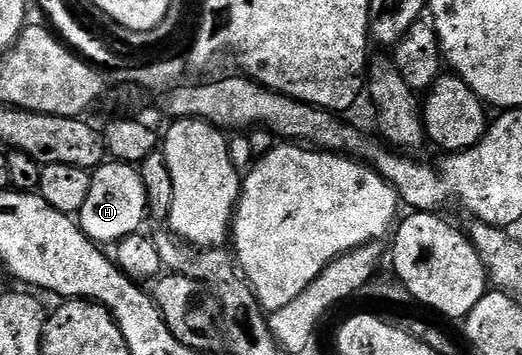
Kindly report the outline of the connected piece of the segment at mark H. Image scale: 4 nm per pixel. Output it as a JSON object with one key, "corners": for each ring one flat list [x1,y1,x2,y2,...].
{"corners":[[105,160,91,171,90,192,82,204,78,221,80,231,92,242,108,248,126,236,141,233,148,215,145,185,139,169,130,162]]}

